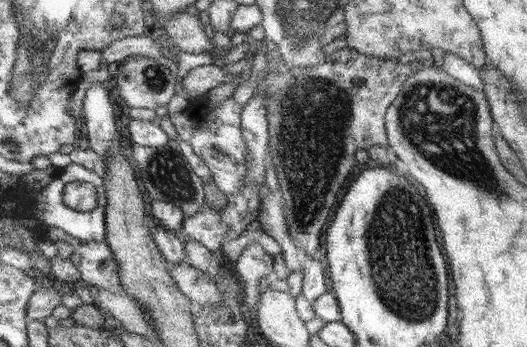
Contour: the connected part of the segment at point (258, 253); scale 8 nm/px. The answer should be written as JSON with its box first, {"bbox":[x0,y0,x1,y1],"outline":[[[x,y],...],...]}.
{"bbox":[234,243,273,299],"outline":[[[253,243],[252,247],[244,251],[244,254],[236,261],[234,267],[238,276],[244,281],[247,291],[245,299],[253,299],[255,295],[261,295],[261,279],[273,276],[272,255],[263,249],[259,243]]]}

